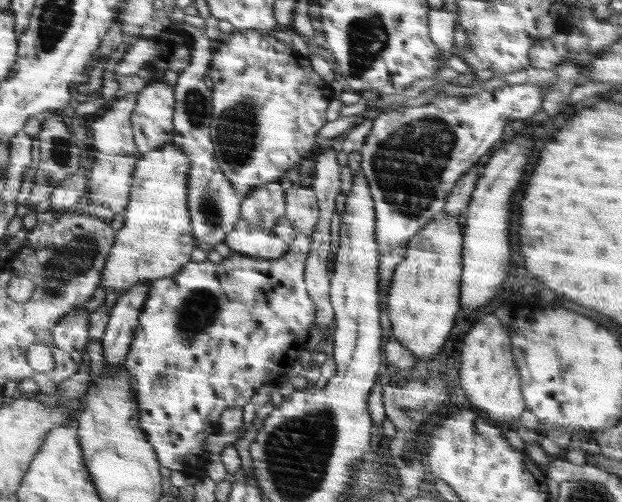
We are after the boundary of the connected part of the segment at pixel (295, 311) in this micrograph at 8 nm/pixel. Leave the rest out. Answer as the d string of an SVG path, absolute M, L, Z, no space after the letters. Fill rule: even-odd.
M298 234L298 237L289 244L290 249L286 251L287 255L280 259L255 259L231 251L229 257L223 259L219 265L211 263L209 260L199 263L192 261L187 263L175 276L163 277L151 283L150 293L141 310L138 327L133 342L131 342L124 369L130 375L130 386L134 391L134 395L136 395L136 402L141 411L142 432L153 444L154 450L157 451L158 462L163 467L168 467L173 471L181 471L185 475L197 476L197 471L204 469L204 465L207 463L203 443L205 443L205 439L209 435L217 433L215 427L219 425L221 413L225 409L229 409L229 407L243 407L259 391L261 385L271 384L271 381L275 381L277 377L285 376L285 373L289 373L287 369L292 369L295 361L299 359L299 353L301 353L305 341L309 339L309 325L313 323L313 319L316 319L316 307L313 307L314 300L311 295L307 295L308 288L305 282L307 256L309 256L310 249L312 249L311 235Z

